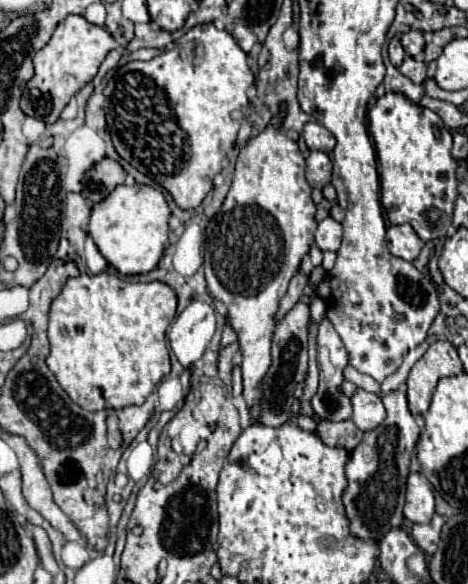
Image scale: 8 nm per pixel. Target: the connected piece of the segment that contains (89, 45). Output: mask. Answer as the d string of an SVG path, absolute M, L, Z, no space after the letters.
M66 16L56 26L50 42L34 56L36 74L22 90L22 112L26 116L42 120L44 124L54 124L70 98L96 76L98 66L114 48L118 48L118 42L106 32L106 28L86 22L86 18L82 16Z

